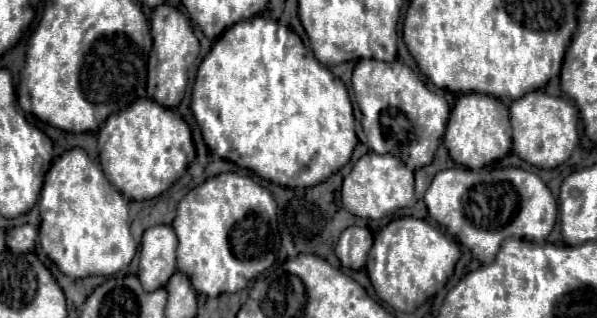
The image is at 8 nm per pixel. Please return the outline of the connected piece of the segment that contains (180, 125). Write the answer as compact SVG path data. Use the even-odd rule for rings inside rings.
M139 99L121 113L107 117L97 132L97 147L105 177L129 199L145 201L169 189L195 159L190 128L173 109L153 99Z

